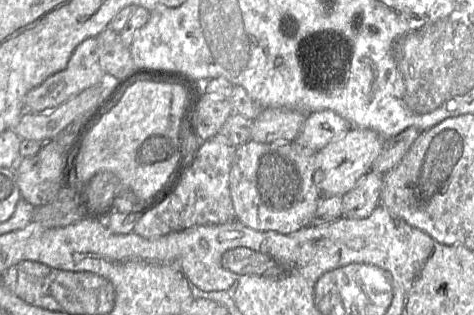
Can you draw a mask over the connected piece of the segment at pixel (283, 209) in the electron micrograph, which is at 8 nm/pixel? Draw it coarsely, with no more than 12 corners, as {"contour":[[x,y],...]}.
{"contour":[[298,141],[236,147],[235,220],[290,234],[322,194],[318,152]]}

